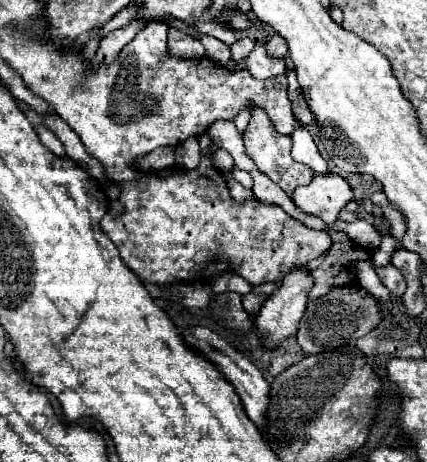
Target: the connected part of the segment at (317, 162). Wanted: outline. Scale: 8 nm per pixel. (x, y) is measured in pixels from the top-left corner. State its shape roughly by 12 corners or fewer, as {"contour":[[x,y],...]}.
{"contour":[[296,128],[292,158],[314,174],[326,174],[328,164],[320,156],[310,132]]}

